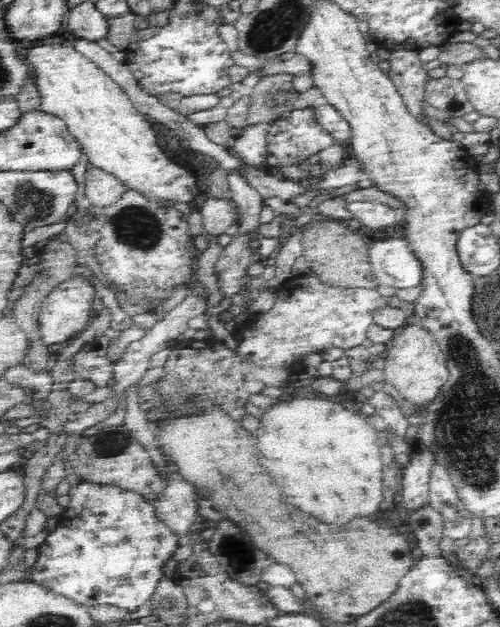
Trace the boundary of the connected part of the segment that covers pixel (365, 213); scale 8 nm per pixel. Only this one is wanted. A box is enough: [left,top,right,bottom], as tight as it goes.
[348,201,405,231]

